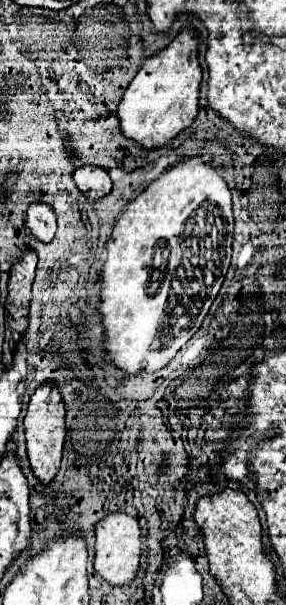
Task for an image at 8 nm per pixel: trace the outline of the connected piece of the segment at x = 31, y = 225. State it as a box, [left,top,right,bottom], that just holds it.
[25,203,57,243]

